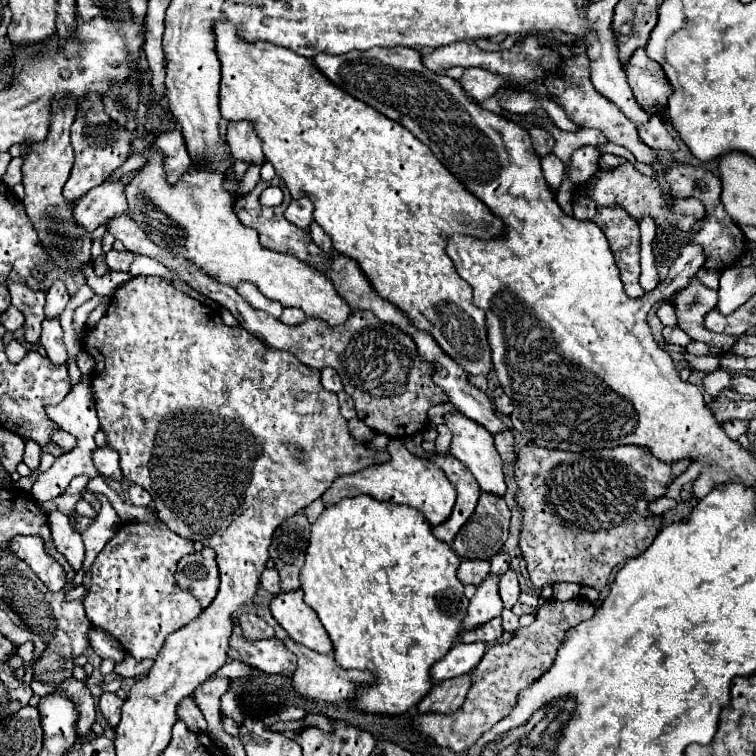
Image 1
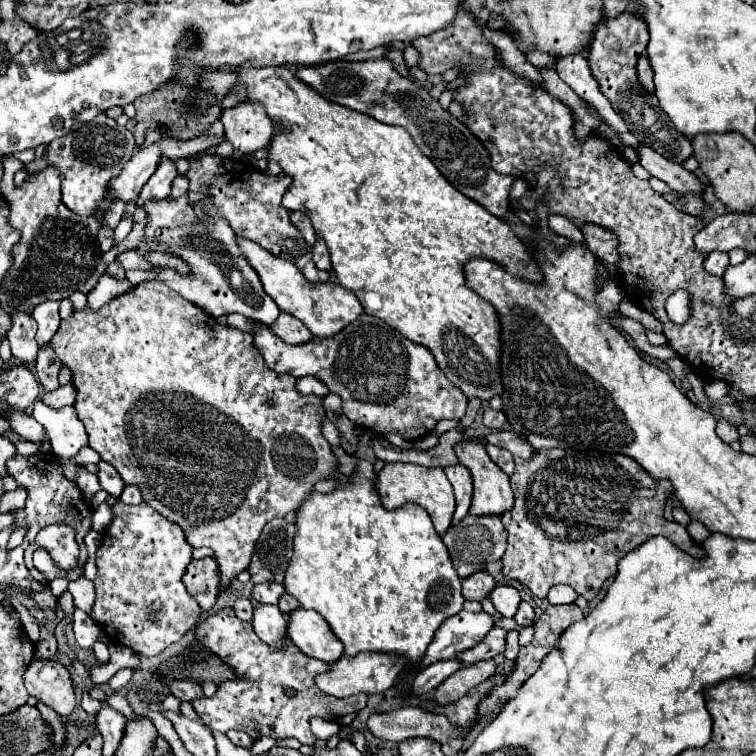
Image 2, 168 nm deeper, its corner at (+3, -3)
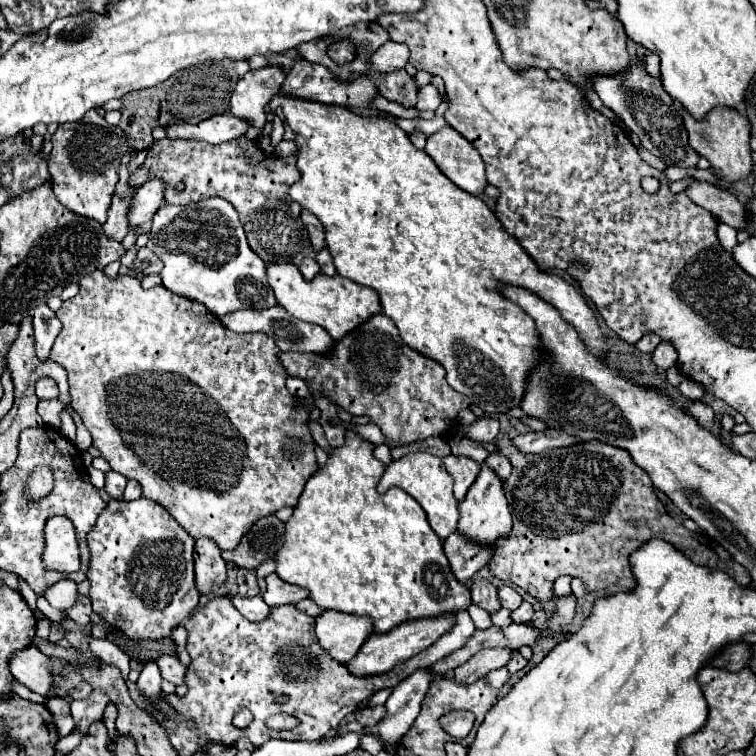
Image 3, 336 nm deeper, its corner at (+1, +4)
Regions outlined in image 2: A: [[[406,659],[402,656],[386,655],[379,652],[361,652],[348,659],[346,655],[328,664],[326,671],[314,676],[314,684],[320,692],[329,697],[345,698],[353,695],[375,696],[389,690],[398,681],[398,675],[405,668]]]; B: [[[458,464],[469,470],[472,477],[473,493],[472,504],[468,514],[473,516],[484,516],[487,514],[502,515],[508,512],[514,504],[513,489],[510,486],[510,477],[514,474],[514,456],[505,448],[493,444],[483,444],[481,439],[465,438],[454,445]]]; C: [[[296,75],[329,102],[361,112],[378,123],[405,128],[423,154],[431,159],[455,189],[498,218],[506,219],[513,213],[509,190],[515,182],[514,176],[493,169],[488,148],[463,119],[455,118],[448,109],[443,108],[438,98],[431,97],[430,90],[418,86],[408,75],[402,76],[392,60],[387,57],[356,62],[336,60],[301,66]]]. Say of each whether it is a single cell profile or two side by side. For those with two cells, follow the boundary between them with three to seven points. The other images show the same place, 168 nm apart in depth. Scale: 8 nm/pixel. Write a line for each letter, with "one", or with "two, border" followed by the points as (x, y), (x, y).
A: one
B: two, border (486, 444), (485, 451), (487, 455), (509, 477)
C: one

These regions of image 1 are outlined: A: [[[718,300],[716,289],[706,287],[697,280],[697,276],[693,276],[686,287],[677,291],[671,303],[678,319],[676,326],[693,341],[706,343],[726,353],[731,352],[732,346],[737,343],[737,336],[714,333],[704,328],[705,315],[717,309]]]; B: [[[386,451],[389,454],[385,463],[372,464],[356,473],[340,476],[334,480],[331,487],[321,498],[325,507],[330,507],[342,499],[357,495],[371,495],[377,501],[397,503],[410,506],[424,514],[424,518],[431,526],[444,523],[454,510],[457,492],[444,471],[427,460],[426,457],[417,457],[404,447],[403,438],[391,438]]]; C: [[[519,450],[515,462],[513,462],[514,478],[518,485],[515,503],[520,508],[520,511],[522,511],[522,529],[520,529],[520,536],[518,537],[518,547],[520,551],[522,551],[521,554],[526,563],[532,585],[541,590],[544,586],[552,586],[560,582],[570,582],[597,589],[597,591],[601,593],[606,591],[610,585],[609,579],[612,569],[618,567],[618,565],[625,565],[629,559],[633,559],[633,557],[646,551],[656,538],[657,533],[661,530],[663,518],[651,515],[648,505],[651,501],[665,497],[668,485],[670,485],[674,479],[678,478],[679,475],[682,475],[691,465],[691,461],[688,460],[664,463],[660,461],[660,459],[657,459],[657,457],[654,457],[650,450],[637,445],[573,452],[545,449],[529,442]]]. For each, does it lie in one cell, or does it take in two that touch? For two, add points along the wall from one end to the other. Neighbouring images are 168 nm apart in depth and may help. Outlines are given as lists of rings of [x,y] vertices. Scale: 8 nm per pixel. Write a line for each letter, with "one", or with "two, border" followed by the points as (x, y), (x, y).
A: one
B: one
C: one

